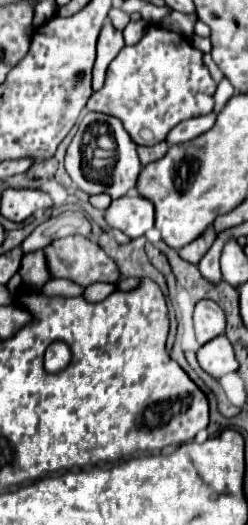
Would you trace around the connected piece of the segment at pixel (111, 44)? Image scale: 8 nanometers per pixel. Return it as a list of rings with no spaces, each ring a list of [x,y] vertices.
[[[106,19],[100,37],[98,37],[98,57],[94,63],[94,79],[92,79],[92,87],[94,91],[98,91],[104,85],[104,73],[110,65],[110,61],[118,55],[118,51],[124,47],[124,39],[122,39],[122,31],[118,31],[110,19]]]

